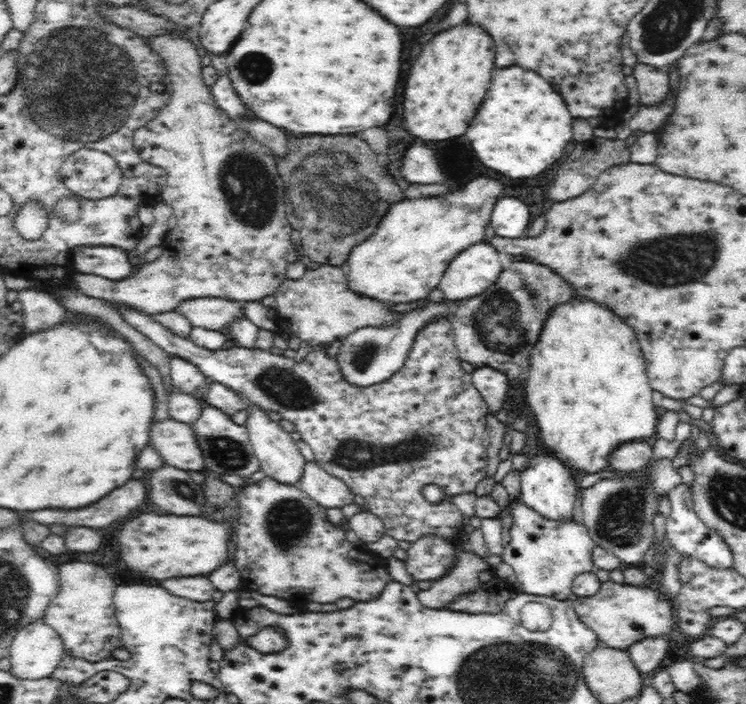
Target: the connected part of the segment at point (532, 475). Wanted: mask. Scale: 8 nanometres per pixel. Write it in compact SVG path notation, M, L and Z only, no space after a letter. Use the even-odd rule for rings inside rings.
M544 452L534 455L520 471L520 498L530 509L536 511L536 514L540 514L546 519L569 519L572 517L577 490L574 474L572 468L552 453Z

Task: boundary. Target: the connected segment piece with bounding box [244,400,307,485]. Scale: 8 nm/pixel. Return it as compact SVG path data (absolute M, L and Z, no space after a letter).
M247 400L245 410L247 410L247 419L244 425L262 472L266 477L273 478L282 484L297 485L307 462L298 451L296 440L290 437L290 433L287 433L279 422L270 419L268 413L252 401Z

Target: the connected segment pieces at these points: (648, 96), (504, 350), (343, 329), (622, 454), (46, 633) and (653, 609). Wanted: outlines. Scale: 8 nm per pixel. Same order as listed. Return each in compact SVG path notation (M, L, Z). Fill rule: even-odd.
M638 62L632 72L638 82L640 103L643 106L662 105L670 94L670 80L663 68L653 67Z
M535 261L513 262L508 269L503 269L498 280L482 294L464 299L460 304L453 306L448 321L452 325L452 336L459 358L470 363L474 369L490 367L502 371L508 380L526 376L531 350L542 332L543 322L546 321L551 308L568 303L570 299L576 299L576 296L579 294L575 288L550 267Z
M320 265L317 269L307 269L300 280L285 278L273 297L276 299L274 308L281 329L294 333L314 348L346 338L357 328L394 324L398 314L387 303L350 291L346 273L339 265Z
M632 441L619 444L615 451L608 455L608 465L620 474L636 474L653 464L652 447L643 441Z
M42 620L22 628L14 636L9 651L9 671L20 680L51 676L66 655L60 635Z
M611 581L601 585L598 594L592 597L578 597L573 604L579 619L596 633L603 646L628 650L642 638L667 636L673 633L672 628L676 624L674 604L666 595L662 596L660 588L616 584Z

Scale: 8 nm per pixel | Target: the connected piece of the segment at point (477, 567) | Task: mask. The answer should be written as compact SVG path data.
M460 550L451 572L432 582L428 590L417 594L420 603L425 608L445 609L461 595L475 592L480 583L478 573L495 570L485 559L473 551Z

